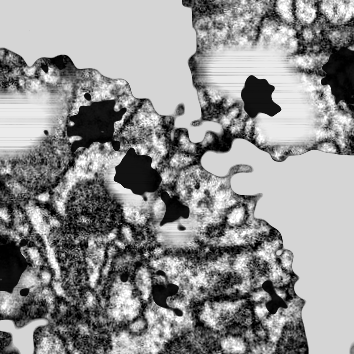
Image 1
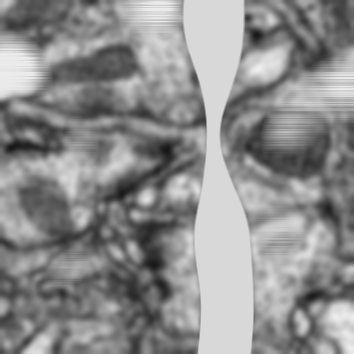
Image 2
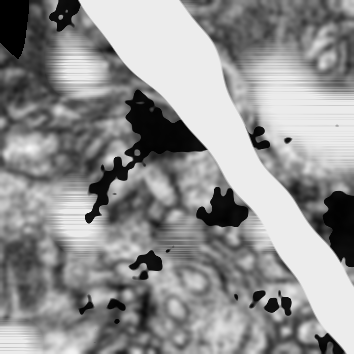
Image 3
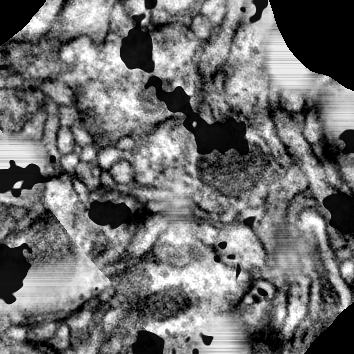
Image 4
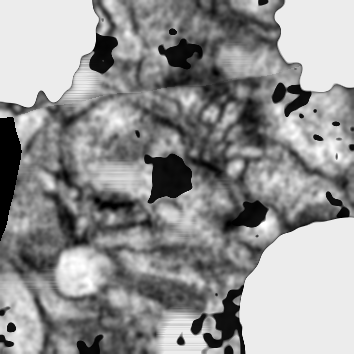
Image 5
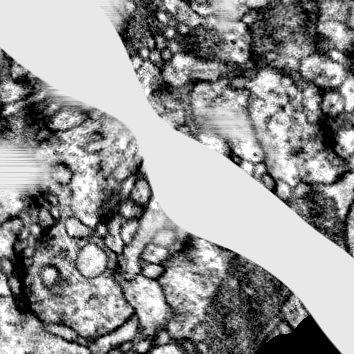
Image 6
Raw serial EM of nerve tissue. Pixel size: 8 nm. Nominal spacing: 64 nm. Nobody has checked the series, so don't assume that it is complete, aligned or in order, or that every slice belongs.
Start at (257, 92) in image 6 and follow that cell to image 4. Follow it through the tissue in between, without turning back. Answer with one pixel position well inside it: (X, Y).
(129, 86)

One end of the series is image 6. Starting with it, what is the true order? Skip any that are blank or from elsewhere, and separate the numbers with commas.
6, 1, 3, 5, 2, 4

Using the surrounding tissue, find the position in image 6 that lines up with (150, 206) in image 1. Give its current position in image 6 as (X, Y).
(164, 84)

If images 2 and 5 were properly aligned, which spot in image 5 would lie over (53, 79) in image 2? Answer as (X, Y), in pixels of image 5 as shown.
(123, 273)

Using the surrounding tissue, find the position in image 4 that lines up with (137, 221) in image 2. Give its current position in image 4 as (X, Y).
(104, 153)

